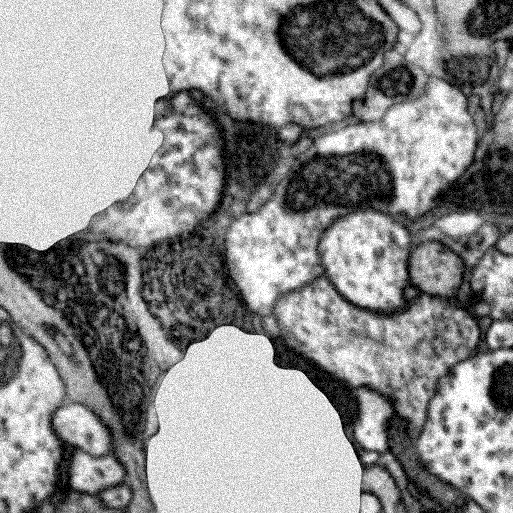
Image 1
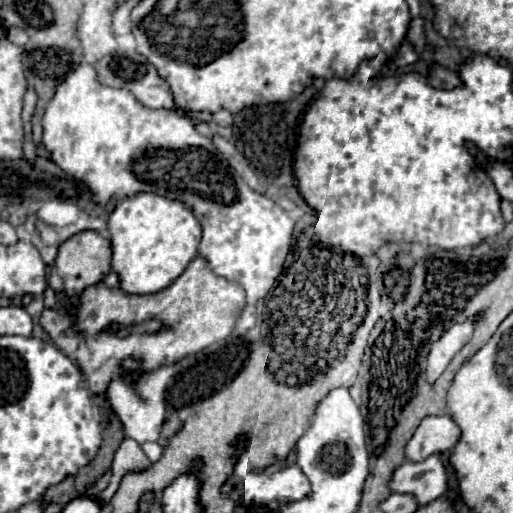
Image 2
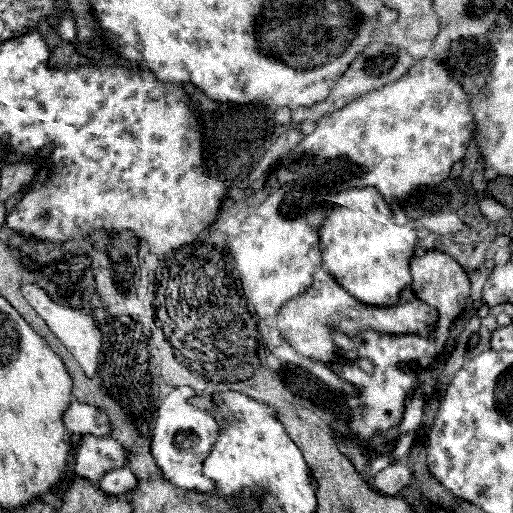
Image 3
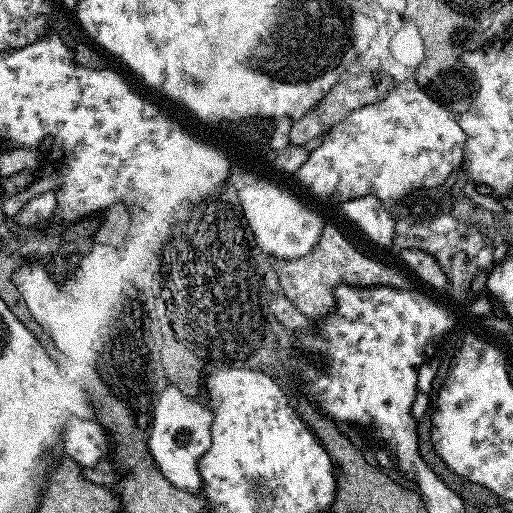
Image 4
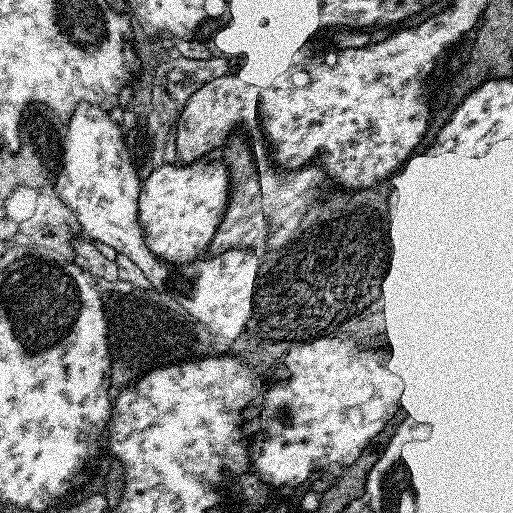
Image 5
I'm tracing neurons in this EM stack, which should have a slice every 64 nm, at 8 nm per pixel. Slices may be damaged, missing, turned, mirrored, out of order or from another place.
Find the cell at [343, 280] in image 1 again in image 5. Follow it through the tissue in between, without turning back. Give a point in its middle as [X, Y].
[175, 215]

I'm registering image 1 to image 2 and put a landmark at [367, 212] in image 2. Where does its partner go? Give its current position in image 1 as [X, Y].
[142, 201]

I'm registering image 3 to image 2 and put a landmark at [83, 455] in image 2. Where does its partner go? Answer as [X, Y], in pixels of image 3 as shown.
[444, 472]

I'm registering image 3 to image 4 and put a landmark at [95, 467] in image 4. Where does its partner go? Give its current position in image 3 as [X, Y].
[98, 479]

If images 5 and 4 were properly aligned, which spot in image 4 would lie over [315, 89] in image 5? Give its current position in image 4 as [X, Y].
[397, 330]

